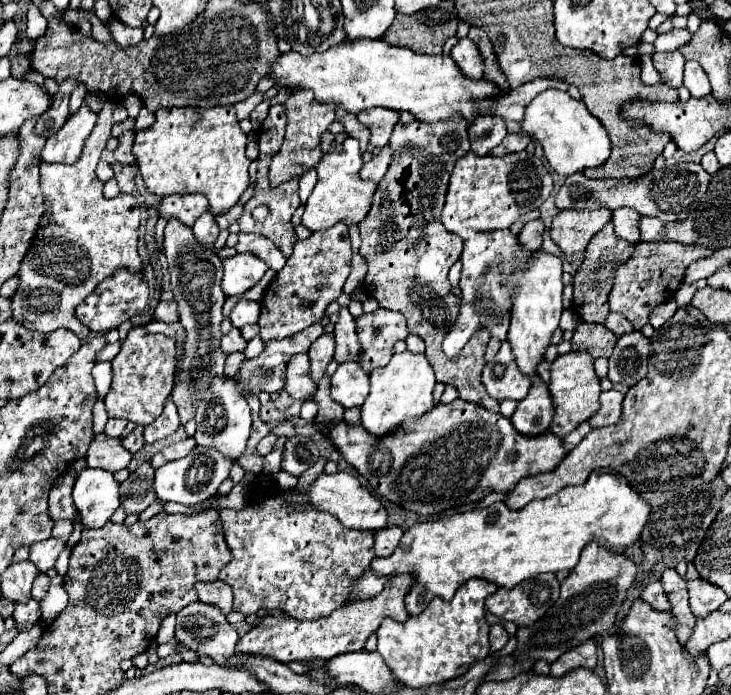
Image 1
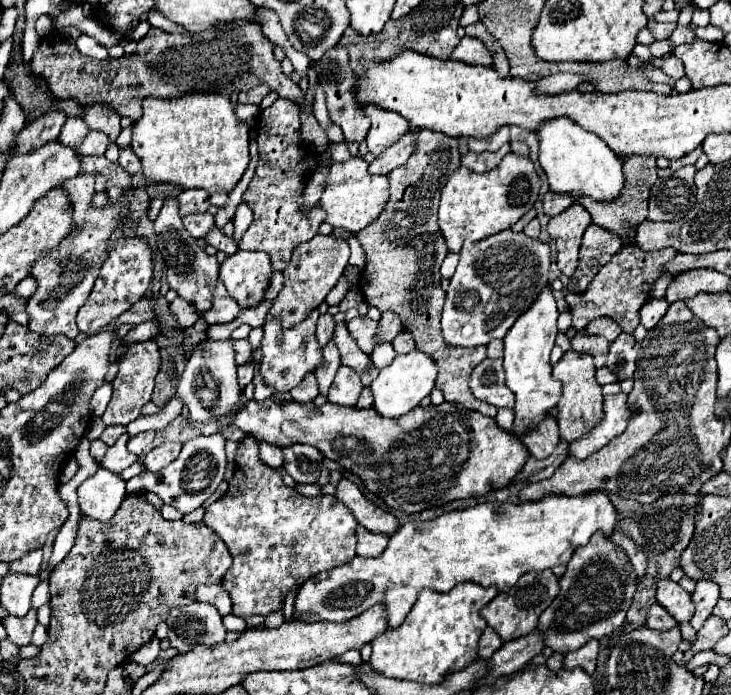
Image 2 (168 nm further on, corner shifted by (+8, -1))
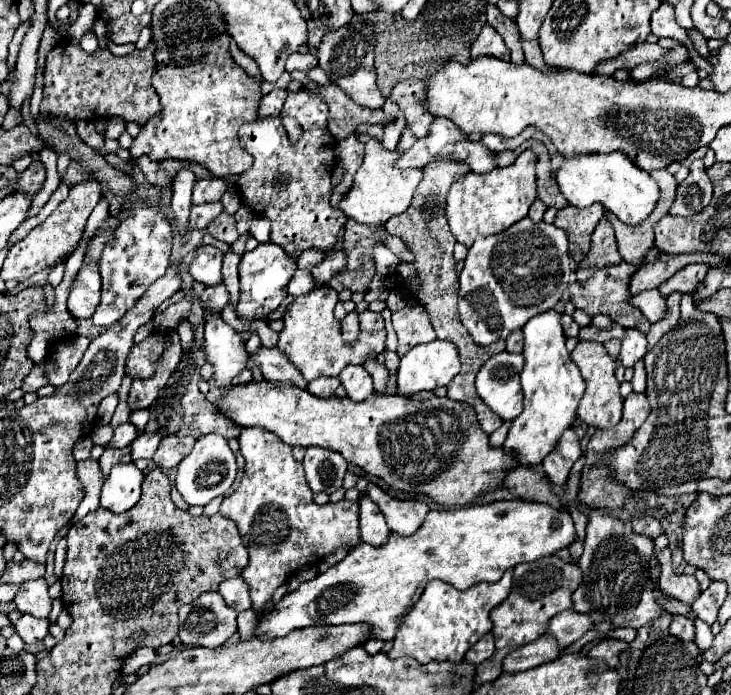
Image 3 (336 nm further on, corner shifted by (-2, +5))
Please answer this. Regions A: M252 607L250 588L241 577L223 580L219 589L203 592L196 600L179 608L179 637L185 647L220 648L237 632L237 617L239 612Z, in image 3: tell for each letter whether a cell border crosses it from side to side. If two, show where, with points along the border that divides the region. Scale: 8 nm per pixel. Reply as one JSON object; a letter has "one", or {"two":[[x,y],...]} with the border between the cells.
{"A":{"two":[[217,590],[223,601],[238,612]]}}

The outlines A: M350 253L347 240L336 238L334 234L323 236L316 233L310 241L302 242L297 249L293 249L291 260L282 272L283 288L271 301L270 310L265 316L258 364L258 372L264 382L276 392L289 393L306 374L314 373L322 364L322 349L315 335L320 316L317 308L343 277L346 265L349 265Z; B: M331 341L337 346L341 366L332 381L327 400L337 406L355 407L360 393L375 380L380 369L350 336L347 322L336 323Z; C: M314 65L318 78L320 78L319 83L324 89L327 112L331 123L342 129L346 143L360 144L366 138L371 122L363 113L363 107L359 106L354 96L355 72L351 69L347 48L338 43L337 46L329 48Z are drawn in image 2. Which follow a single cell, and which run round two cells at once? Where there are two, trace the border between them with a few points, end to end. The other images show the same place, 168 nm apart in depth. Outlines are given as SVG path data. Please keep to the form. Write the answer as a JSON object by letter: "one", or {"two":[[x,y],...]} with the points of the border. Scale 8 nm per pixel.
{"A":{"two":[[316,309],[288,329],[283,329],[276,318],[265,321]]},"B":{"two":[[341,365],[352,368],[365,386]]},"C":"one"}

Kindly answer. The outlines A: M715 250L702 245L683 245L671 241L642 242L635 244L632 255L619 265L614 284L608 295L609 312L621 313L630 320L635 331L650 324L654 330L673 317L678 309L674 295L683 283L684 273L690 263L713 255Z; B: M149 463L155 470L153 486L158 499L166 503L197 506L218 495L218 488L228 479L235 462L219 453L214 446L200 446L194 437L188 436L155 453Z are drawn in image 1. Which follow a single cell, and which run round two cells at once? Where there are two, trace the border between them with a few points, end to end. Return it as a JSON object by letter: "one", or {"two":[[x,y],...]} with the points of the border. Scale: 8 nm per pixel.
{"A":{"two":[[673,299],[670,298],[657,304],[648,313],[649,323]]},"B":{"two":[[196,446],[184,456],[170,460],[155,470]]}}

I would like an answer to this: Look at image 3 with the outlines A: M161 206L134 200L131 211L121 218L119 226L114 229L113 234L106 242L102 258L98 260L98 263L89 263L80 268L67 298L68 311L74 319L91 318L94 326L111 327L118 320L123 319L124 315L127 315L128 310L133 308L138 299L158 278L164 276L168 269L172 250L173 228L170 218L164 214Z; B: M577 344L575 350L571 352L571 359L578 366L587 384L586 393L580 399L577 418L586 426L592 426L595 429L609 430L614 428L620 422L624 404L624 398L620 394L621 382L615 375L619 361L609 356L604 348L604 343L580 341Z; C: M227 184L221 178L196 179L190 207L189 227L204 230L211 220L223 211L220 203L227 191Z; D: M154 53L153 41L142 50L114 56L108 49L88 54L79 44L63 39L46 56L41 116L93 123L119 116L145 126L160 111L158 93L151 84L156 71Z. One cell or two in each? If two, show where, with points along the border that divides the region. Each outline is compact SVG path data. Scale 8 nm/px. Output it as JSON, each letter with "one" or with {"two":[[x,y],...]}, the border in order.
{"A":{"two":[[97,263],[101,279],[100,301],[91,317]]},"B":"one","C":{"two":[[219,201],[205,202],[192,205]]},"D":"one"}

